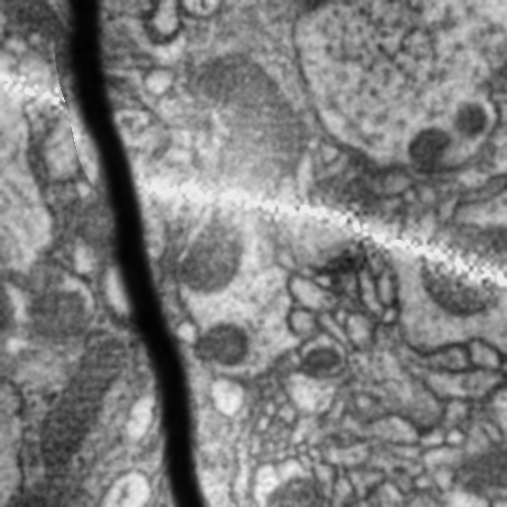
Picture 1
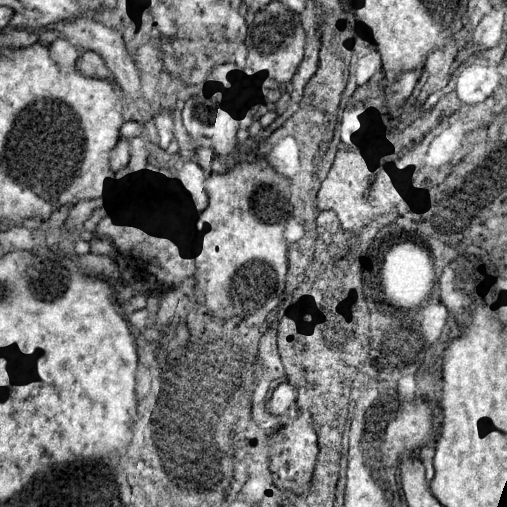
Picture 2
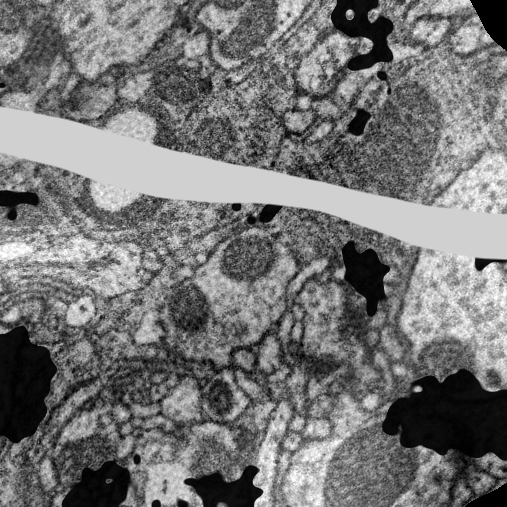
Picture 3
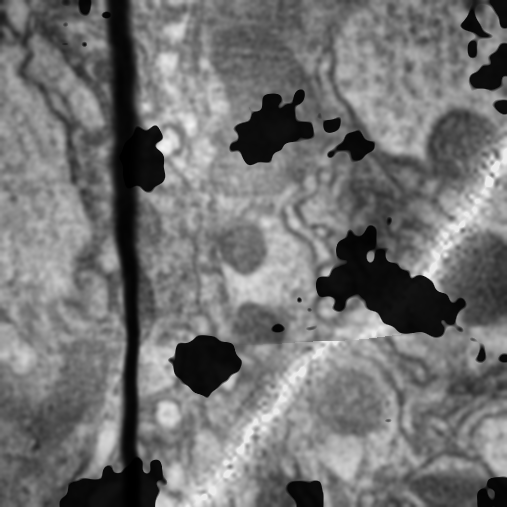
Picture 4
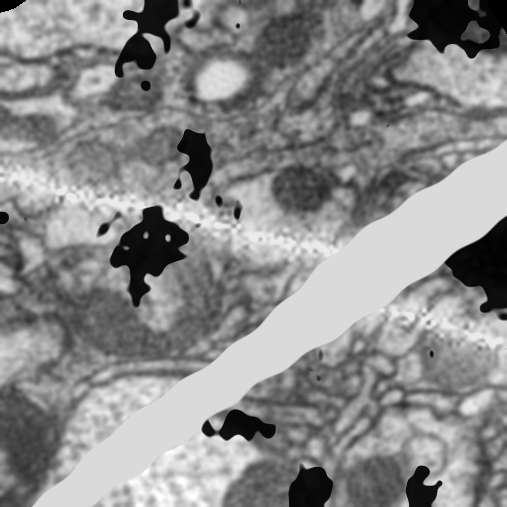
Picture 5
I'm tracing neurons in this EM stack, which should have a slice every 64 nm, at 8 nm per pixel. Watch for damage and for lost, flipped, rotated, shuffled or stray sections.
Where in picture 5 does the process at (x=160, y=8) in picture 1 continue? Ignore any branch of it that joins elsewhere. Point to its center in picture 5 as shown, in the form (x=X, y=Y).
(x=3, y=277)

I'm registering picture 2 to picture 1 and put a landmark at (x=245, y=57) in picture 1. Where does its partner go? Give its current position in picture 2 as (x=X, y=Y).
(x=172, y=482)

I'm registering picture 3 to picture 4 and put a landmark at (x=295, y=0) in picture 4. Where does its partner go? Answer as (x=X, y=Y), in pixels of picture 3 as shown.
(x=479, y=118)

